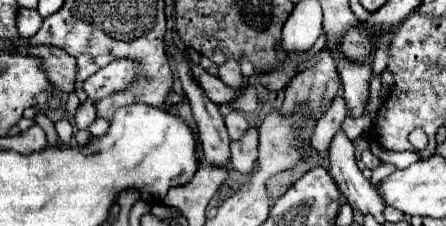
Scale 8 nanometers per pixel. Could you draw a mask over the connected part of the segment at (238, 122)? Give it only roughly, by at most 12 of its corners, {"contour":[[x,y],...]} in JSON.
{"contour":[[238,111],[226,115],[230,139],[240,139],[248,121]]}

